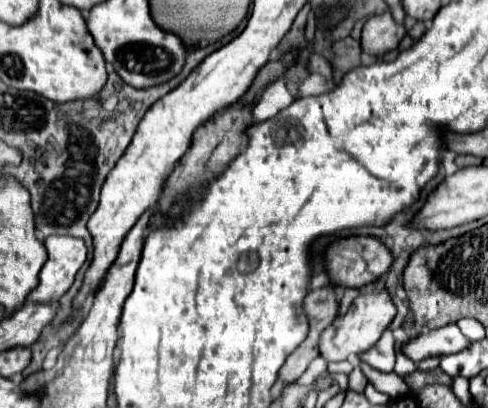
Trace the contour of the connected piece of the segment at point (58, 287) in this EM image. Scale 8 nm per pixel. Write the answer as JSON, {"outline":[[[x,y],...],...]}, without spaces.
{"outline":[[[50,235],[44,245],[48,251],[48,261],[40,271],[40,283],[36,291],[28,295],[28,299],[40,303],[60,299],[72,287],[78,269],[88,257],[88,247],[84,239],[78,237]]]}

